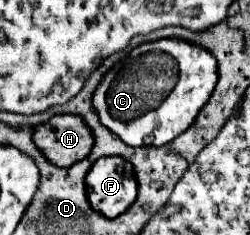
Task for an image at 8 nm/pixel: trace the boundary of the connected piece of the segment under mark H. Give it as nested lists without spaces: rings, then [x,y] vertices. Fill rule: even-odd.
[[[54,115],[34,129],[34,143],[48,161],[70,167],[92,151],[94,135],[80,115]]]

